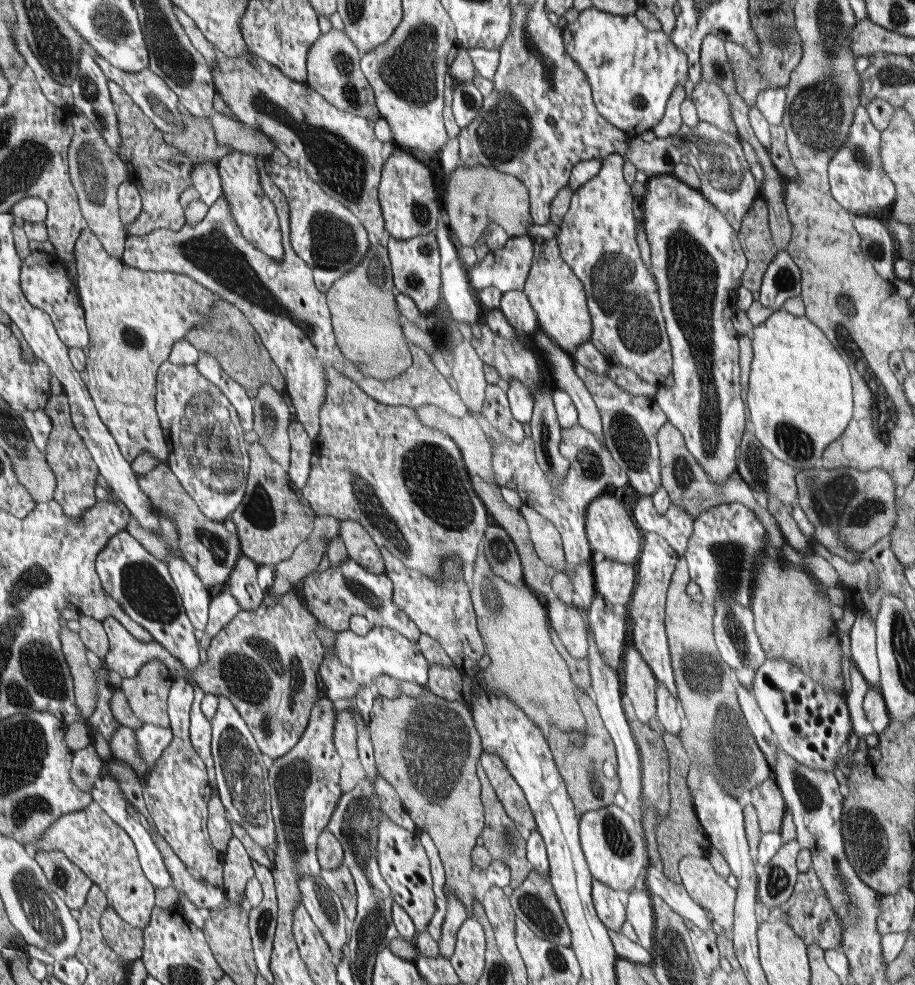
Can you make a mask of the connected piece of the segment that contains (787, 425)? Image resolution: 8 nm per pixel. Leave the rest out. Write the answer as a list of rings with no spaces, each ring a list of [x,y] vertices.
[[[784,308],[755,326],[750,338],[753,359],[746,400],[754,435],[796,472],[822,469],[824,450],[844,434],[852,418],[852,384],[846,362],[808,317],[794,316]]]

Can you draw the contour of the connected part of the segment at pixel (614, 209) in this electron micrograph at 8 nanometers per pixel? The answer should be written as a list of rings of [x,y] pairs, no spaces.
[[[615,152],[601,160],[599,173],[574,193],[569,212],[562,219],[560,233],[555,239],[560,245],[561,256],[580,278],[588,296],[589,312],[593,319],[592,338],[588,341],[604,355],[610,365],[633,370],[645,382],[664,387],[666,378],[673,374],[671,344],[660,312],[661,296],[658,296],[657,278],[646,270],[636,244],[632,194],[630,186],[622,178],[622,166],[624,157]]]

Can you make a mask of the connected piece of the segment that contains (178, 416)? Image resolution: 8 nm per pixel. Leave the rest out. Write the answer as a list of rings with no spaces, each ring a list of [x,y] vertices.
[[[165,360],[157,374],[156,410],[169,446],[169,468],[177,476],[184,490],[196,501],[206,518],[214,521],[230,520],[245,496],[250,476],[250,444],[246,444],[246,430],[242,430],[240,416],[234,403],[220,392],[198,370],[195,364],[172,364]]]

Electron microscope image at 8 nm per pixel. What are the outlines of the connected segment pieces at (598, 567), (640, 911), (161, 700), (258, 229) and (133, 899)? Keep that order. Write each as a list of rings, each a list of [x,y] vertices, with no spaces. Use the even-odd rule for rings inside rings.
[[[605,558],[593,565],[593,579],[597,594],[602,595],[607,603],[627,607],[635,591],[637,569],[633,564]]]
[[[632,890],[630,892],[629,919],[627,920],[636,935],[638,943],[652,952],[654,944],[655,918],[651,896],[646,890]]]
[[[153,658],[134,678],[122,679],[120,689],[126,695],[132,712],[144,723],[170,727],[166,700],[172,675],[162,661]]]
[[[232,151],[217,161],[222,192],[231,206],[231,213],[241,228],[243,235],[269,257],[281,261],[283,259],[283,244],[280,220],[277,217],[274,203],[262,189],[262,182],[258,176],[257,160],[254,156],[244,152]]]
[[[97,802],[90,803],[85,810],[61,816],[36,842],[31,849],[36,852],[61,850],[104,892],[109,907],[132,928],[145,932],[155,908],[155,887],[142,871],[133,840]]]

